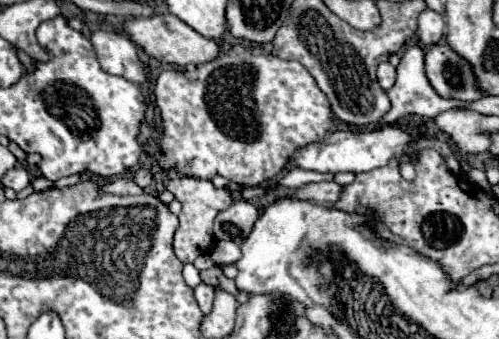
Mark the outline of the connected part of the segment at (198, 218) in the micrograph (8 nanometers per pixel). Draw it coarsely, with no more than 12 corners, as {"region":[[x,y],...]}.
{"region":[[174,177],[182,203],[176,257],[192,263],[214,245],[212,223],[232,205],[228,189]]}

